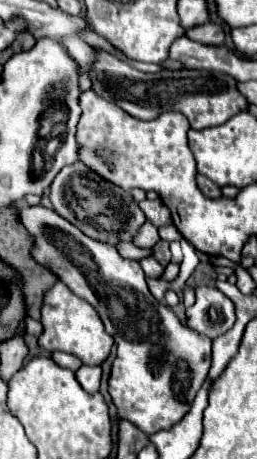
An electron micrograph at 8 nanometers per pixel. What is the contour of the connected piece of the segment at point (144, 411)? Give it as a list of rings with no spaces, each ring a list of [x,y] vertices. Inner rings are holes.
[[[42,205],[36,207],[18,207],[18,219],[26,227],[28,235],[34,237],[32,257],[42,267],[50,269],[72,293],[86,299],[100,315],[106,331],[114,337],[118,355],[112,363],[110,381],[108,381],[108,393],[112,397],[112,403],[116,405],[118,417],[130,421],[146,435],[154,435],[158,431],[172,429],[178,421],[184,419],[184,415],[190,411],[192,401],[204,383],[208,369],[210,369],[210,339],[206,335],[198,335],[196,331],[190,331],[186,325],[178,321],[172,309],[164,307],[160,301],[156,301],[144,281],[144,271],[138,261],[124,259],[116,247],[110,247],[106,243],[98,243],[76,227],[56,215],[56,211],[46,209]]]

